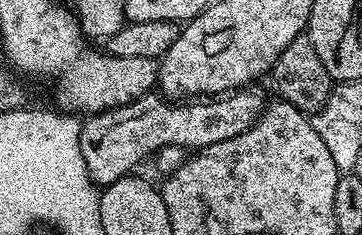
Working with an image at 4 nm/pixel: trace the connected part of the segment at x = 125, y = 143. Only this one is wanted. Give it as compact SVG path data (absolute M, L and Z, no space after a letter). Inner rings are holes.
M242 87L219 98L204 99L170 99L153 91L144 93L142 97L131 103L114 109L104 109L102 113L95 113L84 118L79 147L83 151L85 171L93 180L94 185L98 187L110 185L121 177L130 176L136 170L133 168L144 157L152 158L158 149L168 145L177 145L183 151L196 151L204 146L210 146L211 143L219 143L224 139L231 139L235 135L242 134L258 120L264 106L265 98L263 99L259 92L253 90L253 87Z

